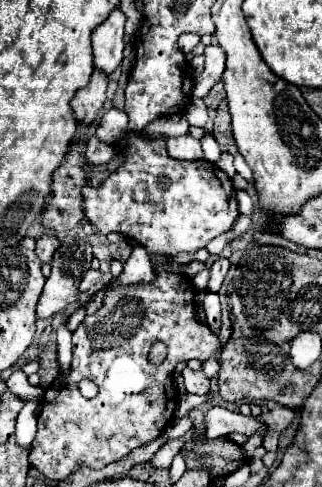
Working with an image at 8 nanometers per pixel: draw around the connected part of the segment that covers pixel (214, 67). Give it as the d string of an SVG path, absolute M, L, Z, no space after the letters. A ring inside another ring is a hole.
M207 46L205 48L205 70L195 78L193 96L207 96L213 84L221 80L221 74L225 70L225 52L219 46Z

